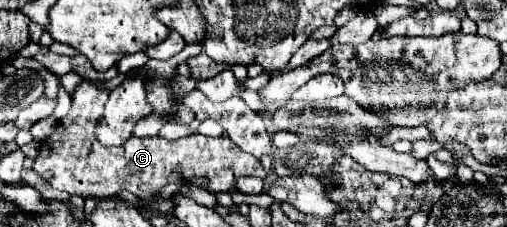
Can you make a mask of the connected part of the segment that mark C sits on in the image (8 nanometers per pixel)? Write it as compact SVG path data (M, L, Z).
M83 80L75 94L69 114L59 122L57 130L41 142L33 170L57 190L65 190L77 196L113 198L119 190L129 190L141 200L155 202L157 192L167 184L185 184L195 178L207 178L207 192L229 192L235 188L237 178L254 176L264 179L267 175L257 158L237 148L227 136L205 136L189 134L181 140L169 142L165 138L137 138L131 136L123 146L107 148L101 146L95 136L95 118L103 114L109 92Z

